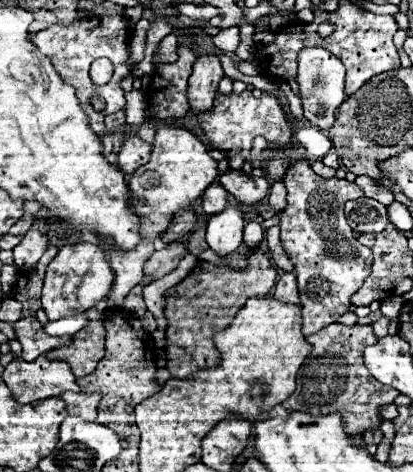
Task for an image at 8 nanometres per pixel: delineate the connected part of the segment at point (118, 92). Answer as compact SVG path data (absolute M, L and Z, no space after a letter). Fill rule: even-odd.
M93 16L87 20L75 20L69 26L61 26L61 24L53 24L47 30L31 34L31 42L35 42L35 46L43 48L43 52L51 58L51 64L55 66L55 70L59 72L59 76L63 78L63 82L67 82L69 86L75 88L79 104L83 106L85 114L89 116L89 124L93 128L95 134L103 134L105 132L105 124L103 118L107 114L113 114L121 108L125 108L125 94L119 86L119 82L131 72L131 68L125 64L129 60L129 22L125 16ZM97 58L109 58L115 72L113 78L105 84L105 86L95 86L89 78L89 68L93 64L93 60ZM93 94L101 94L105 98L105 110L103 112L95 112L93 106L89 104L89 98Z

